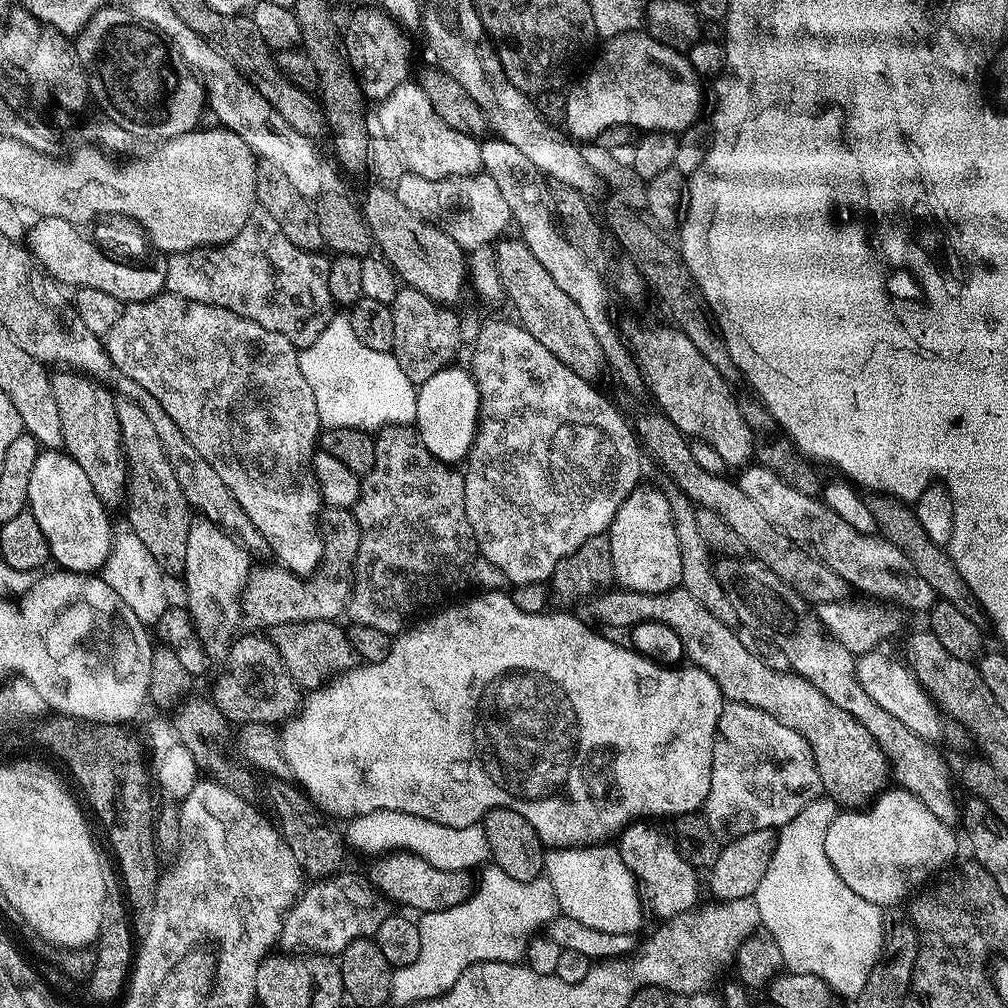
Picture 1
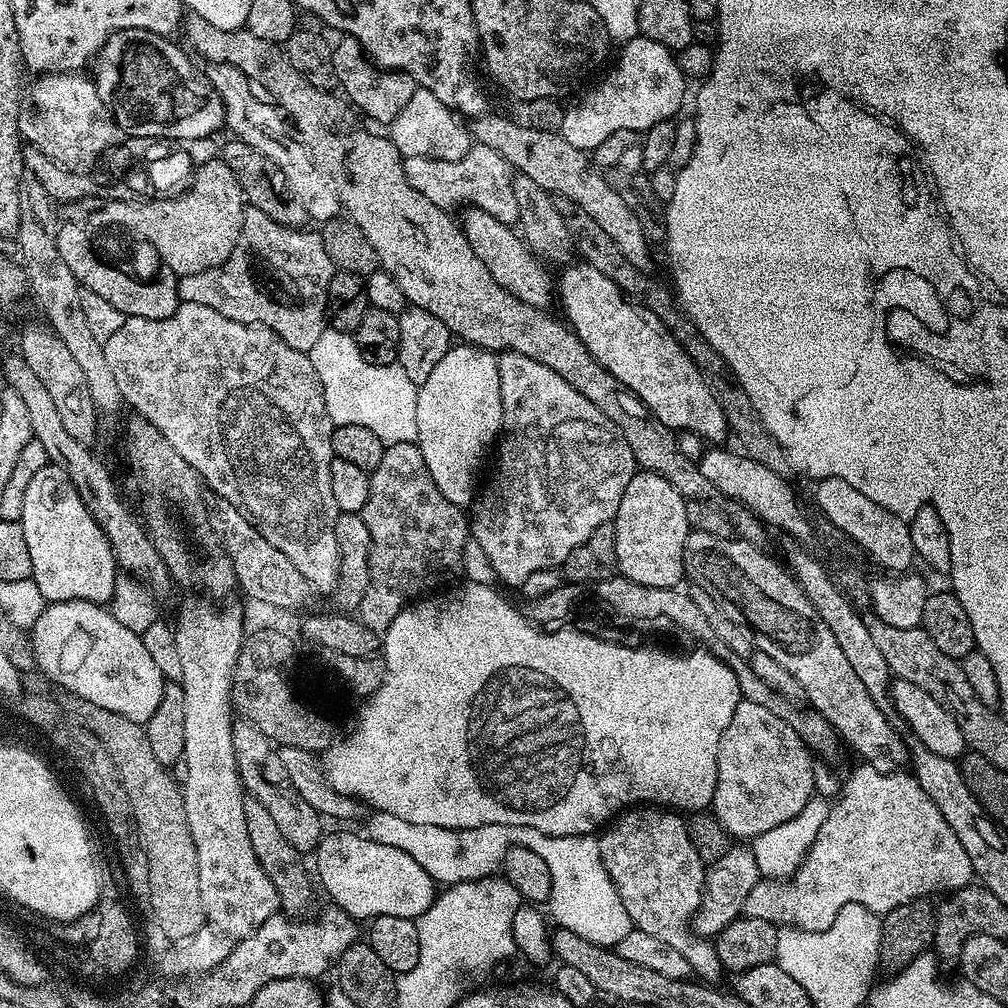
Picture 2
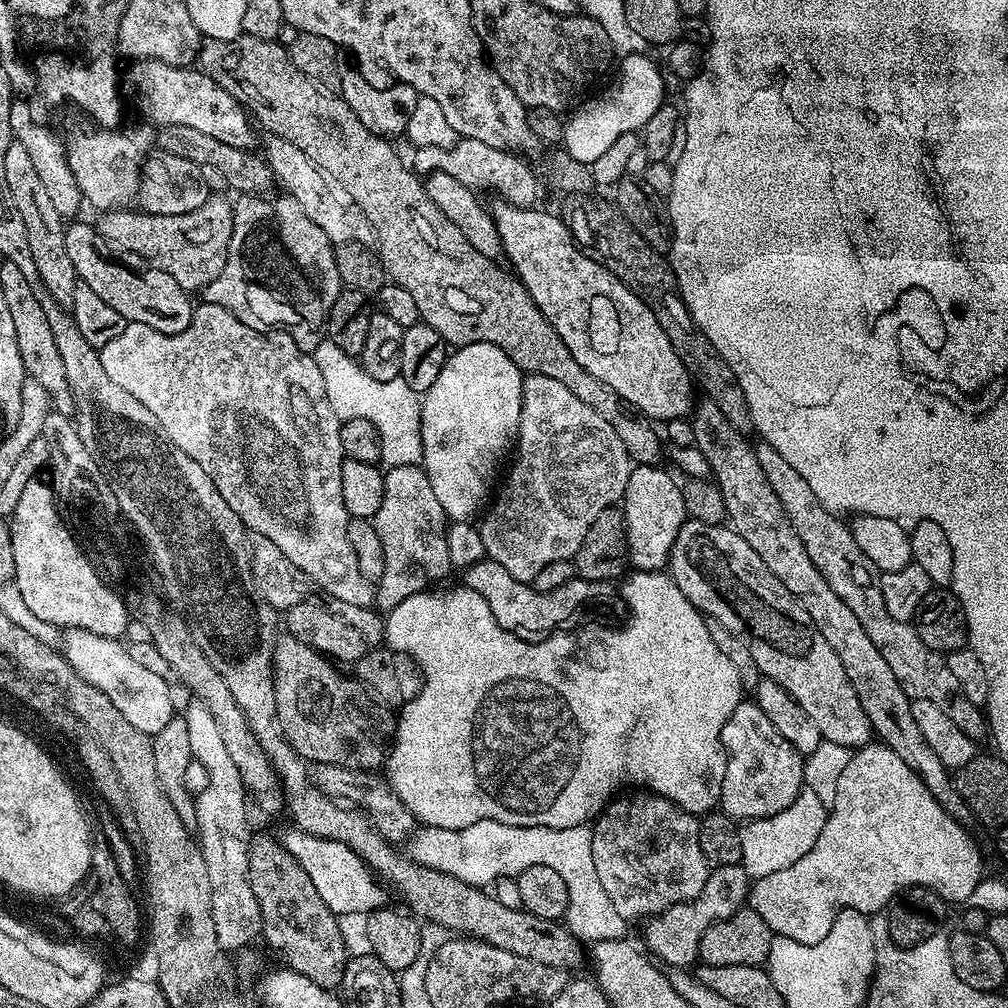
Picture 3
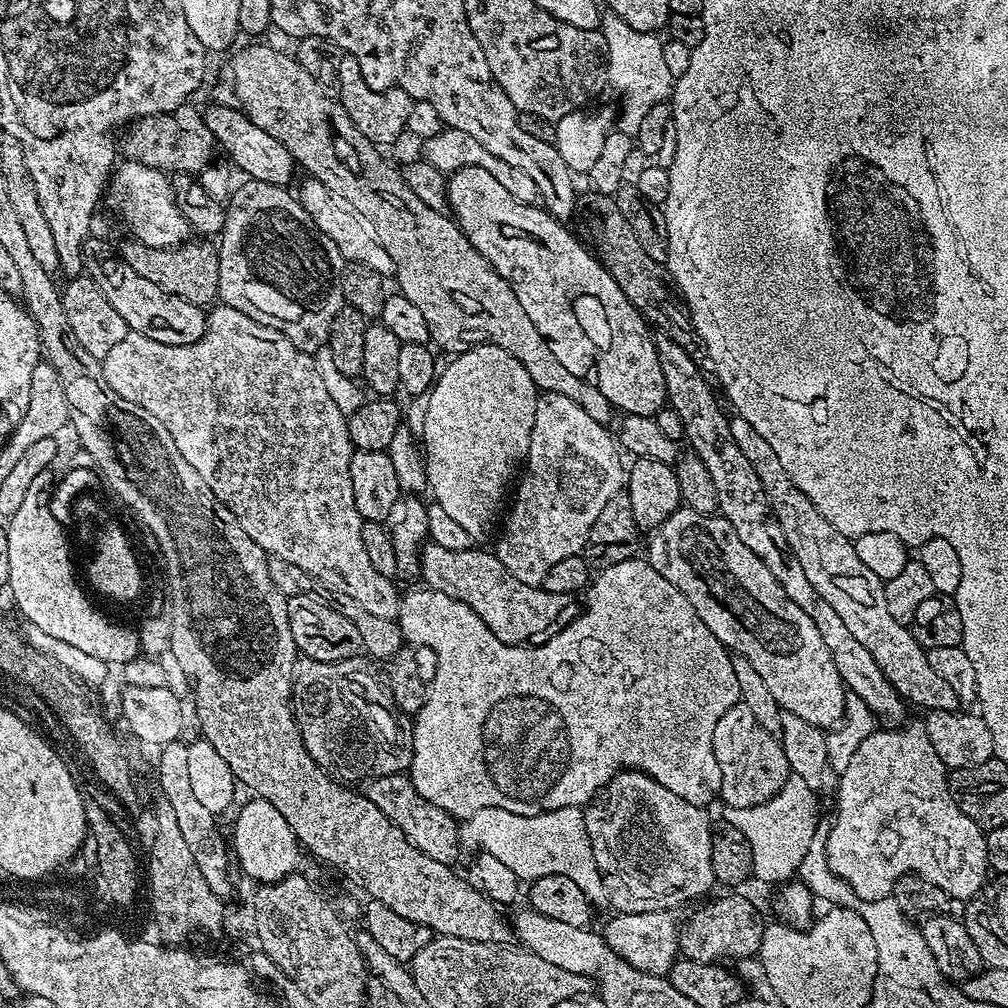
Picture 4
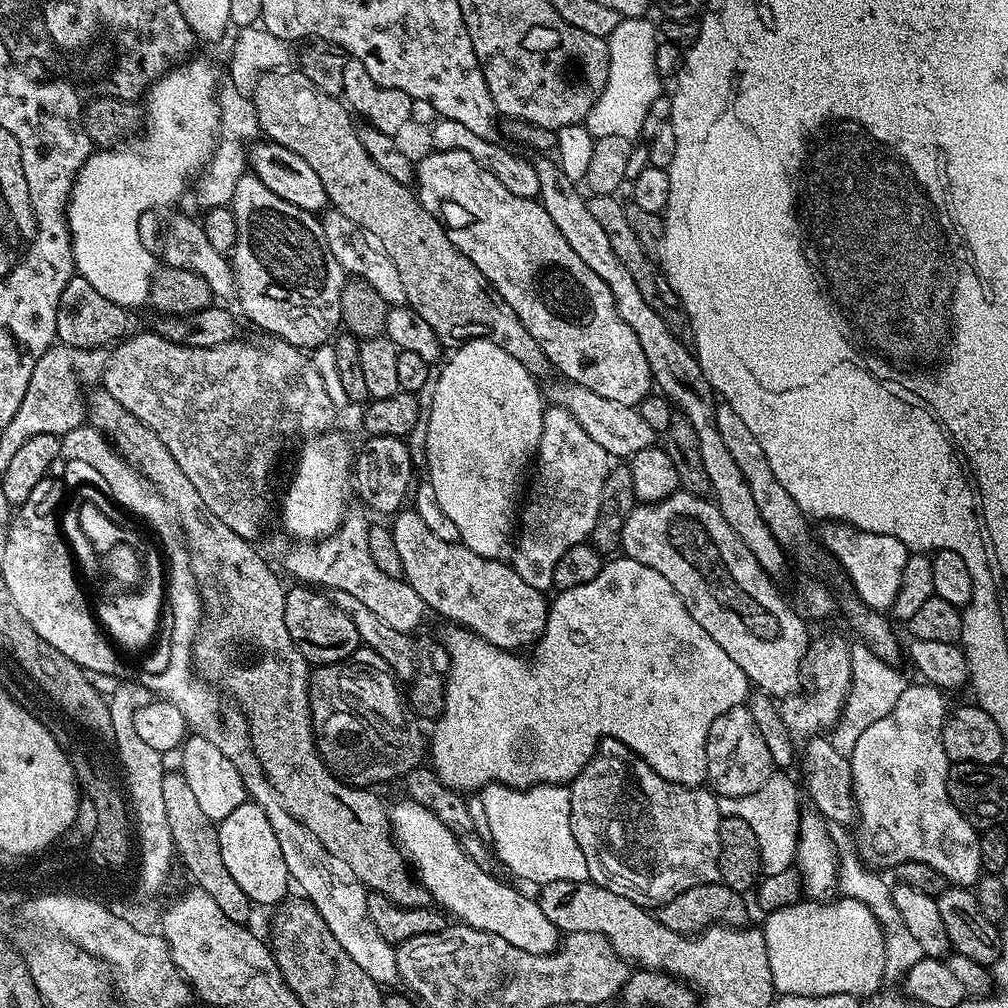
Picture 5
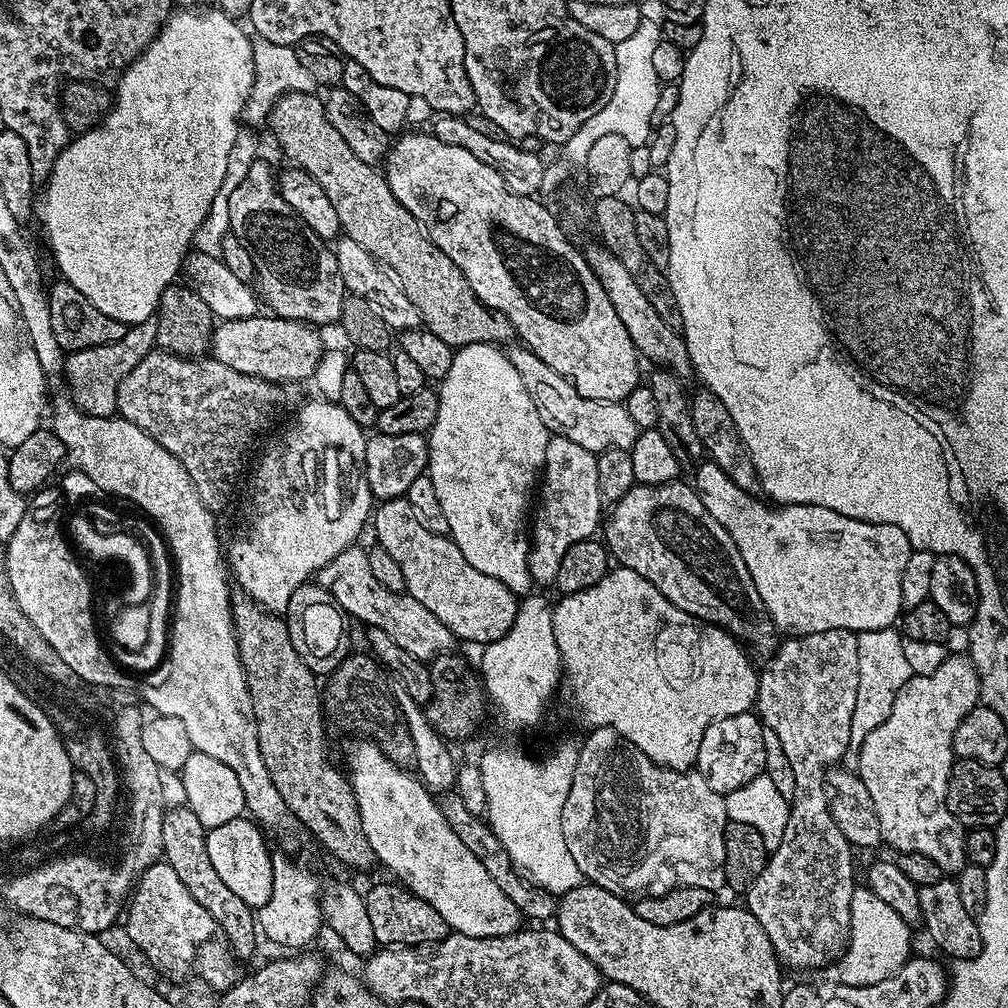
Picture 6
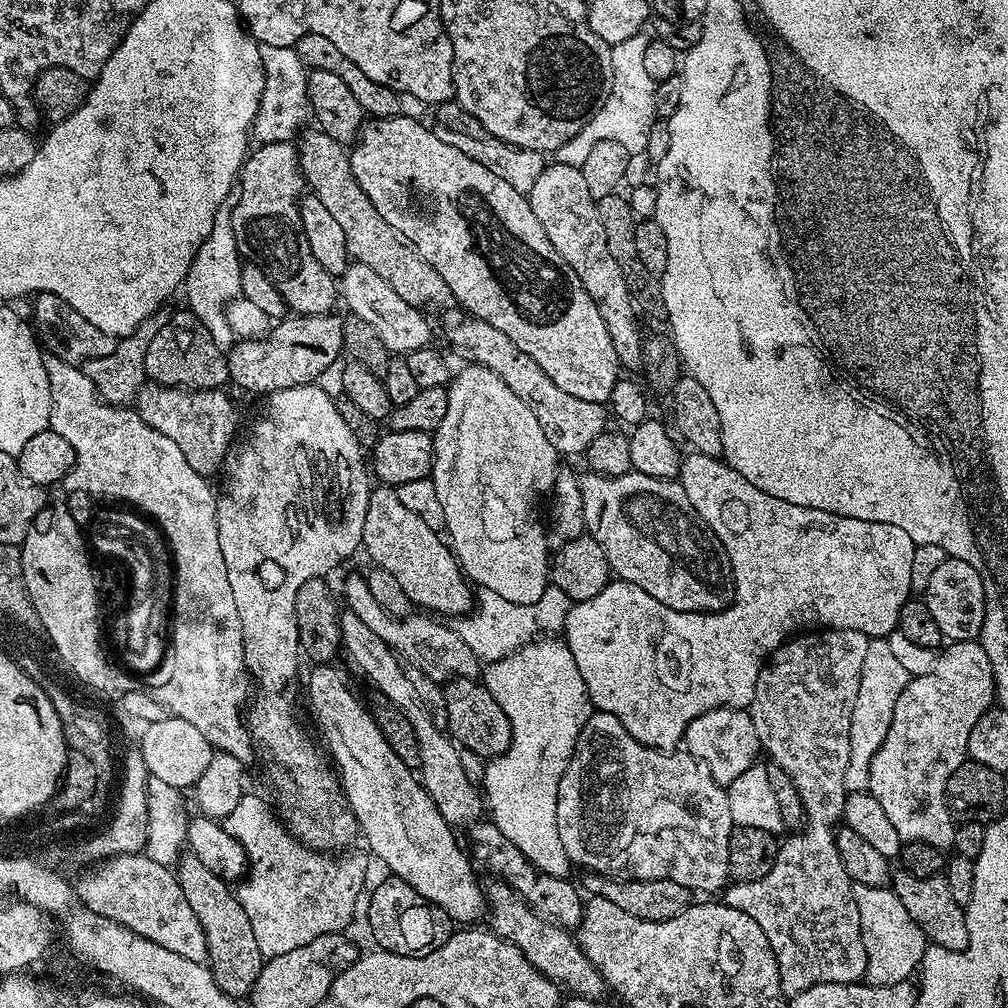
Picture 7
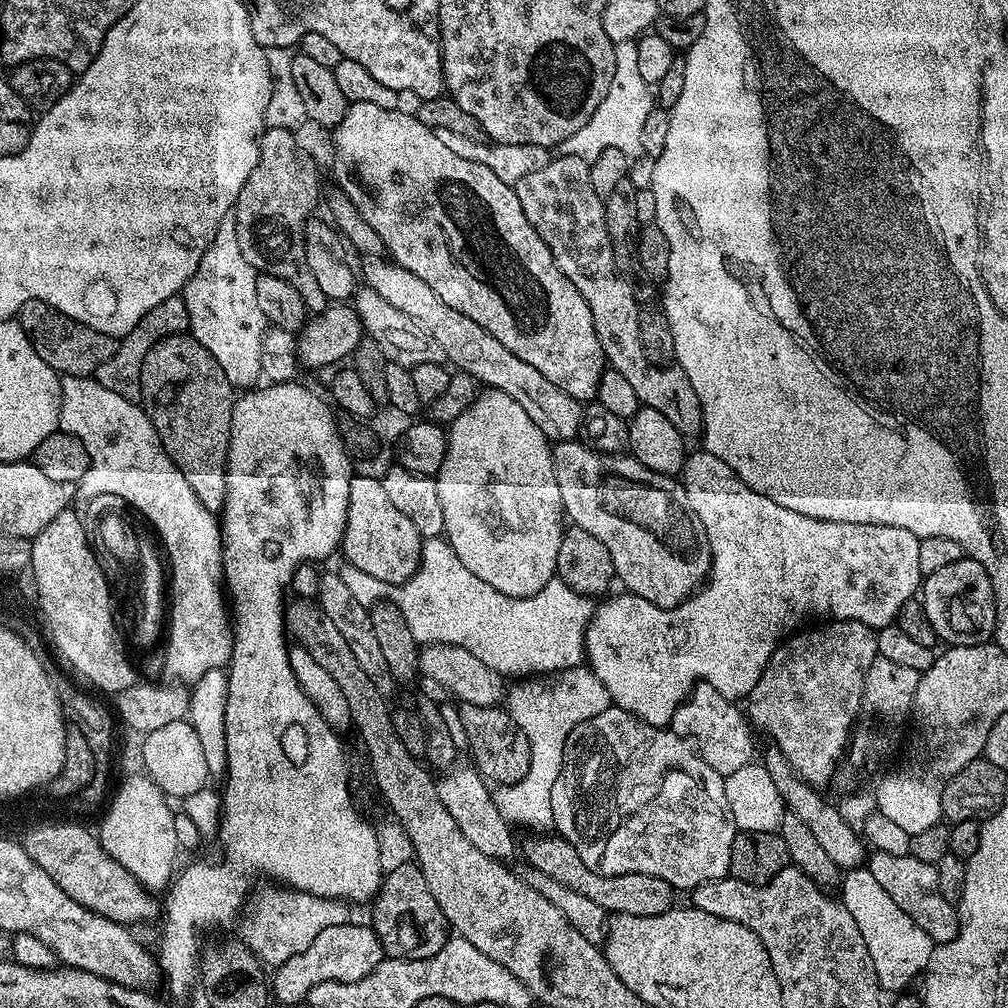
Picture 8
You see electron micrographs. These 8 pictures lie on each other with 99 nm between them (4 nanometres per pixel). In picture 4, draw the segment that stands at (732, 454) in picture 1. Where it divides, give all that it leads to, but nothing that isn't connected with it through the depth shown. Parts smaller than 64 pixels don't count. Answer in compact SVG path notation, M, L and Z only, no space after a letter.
M467 164L465 168L460 168L456 172L451 173L447 177L447 181L448 203L451 215L456 223L459 224L460 229L466 234L468 241L492 263L497 274L502 278L506 278L506 282L514 290L518 302L522 302L522 310L526 310L527 316L530 317L530 322L534 322L534 326L538 326L540 333L547 338L550 350L554 350L554 356L558 358L558 362L562 362L562 366L566 366L566 370L570 370L570 374L578 374L578 378L593 381L596 388L602 390L604 397L612 403L613 409L620 411L621 408L621 413L630 416L655 417L656 411L665 407L666 393L664 390L664 374L659 362L658 350L656 349L656 340L654 335L652 336L653 329L650 327L646 317L629 302L626 294L622 294L618 282L614 282L614 278L608 273L608 269L600 263L599 259L589 249L588 253L580 245L579 238L572 236L567 223L553 218L549 214L548 209L543 206L518 202L518 198L514 198L514 194L510 194L510 190L506 190L506 186L502 186L502 182L498 182L498 178L494 178L494 174L490 174L490 170L486 170L482 166L470 166Z

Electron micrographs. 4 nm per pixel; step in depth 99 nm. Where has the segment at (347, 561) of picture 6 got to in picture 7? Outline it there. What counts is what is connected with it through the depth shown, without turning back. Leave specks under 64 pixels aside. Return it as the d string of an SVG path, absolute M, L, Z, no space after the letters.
M363 575L345 578L342 600L343 603L344 600L348 603L345 604L347 611L358 614L358 618L362 618L362 622L366 622L366 626L370 626L370 630L374 630L374 634L378 634L378 638L382 638L382 642L386 642L393 652L403 657L409 665L412 663L413 669L425 672L430 678L441 682L447 682L457 676L476 678L481 675L482 662L474 654L474 650L470 650L470 646L462 642L455 627L448 625L447 628L444 624L438 624L434 621L437 619L426 614L409 614L403 618L392 616L386 610L382 610L382 606L378 606Z

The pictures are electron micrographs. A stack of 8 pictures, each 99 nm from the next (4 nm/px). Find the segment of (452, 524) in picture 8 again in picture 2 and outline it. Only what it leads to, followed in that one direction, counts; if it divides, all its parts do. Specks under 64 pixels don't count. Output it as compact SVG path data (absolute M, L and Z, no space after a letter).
M457 343L449 348L442 362L434 366L430 378L419 385L416 393L416 443L422 450L422 458L426 458L426 470L430 470L430 478L434 478L434 484L442 490L446 500L462 509L473 503L484 455L487 452L489 455L504 426L496 361L497 357L491 351Z

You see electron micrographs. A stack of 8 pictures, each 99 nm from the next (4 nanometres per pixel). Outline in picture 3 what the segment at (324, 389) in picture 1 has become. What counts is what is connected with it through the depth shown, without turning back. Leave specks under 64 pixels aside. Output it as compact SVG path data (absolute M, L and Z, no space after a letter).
M321 339L314 353L318 370L322 370L322 382L326 382L326 398L334 406L334 414L340 421L350 418L366 418L378 426L382 438L381 461L388 468L420 464L424 458L422 450L422 430L420 429L421 397L405 380L378 382L370 378L359 359L348 356L330 339Z

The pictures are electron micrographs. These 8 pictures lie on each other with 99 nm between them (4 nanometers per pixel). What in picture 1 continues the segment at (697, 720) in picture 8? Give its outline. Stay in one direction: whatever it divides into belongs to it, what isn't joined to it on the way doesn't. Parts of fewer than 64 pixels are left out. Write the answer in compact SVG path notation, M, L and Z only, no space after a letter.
M731 702L725 703L722 714L718 718L716 741L714 742L714 750L712 751L710 794L704 799L704 807L702 809L702 815L710 822L710 830L714 830L716 836L723 838L725 841L729 841L736 840L742 834L750 834L754 830L766 830L767 828L779 830L783 824L790 822L790 818L794 818L794 814L798 814L798 810L810 806L810 802L821 799L821 796L822 789L820 779L818 778L818 766L814 762L814 754L810 750L806 738L802 734L798 734L798 730L794 730L790 726L782 726L782 722L778 722L778 718L770 718L770 714L766 714L754 706L734 704Z

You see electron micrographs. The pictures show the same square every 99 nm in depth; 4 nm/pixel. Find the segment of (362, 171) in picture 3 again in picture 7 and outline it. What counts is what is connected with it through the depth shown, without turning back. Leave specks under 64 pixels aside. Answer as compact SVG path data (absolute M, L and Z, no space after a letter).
M305 131L298 140L300 175L304 177L305 185L316 195L318 202L326 205L326 210L330 210L330 215L336 219L338 226L342 226L346 234L349 257L353 261L370 266L370 270L374 270L378 278L386 278L394 294L410 302L410 306L428 310L431 304L436 308L452 304L452 291L442 280L442 274L438 274L438 270L434 270L430 262L421 258L416 249L384 221L382 214L374 210L368 195L354 178L352 161L345 145L322 131L307 132Z

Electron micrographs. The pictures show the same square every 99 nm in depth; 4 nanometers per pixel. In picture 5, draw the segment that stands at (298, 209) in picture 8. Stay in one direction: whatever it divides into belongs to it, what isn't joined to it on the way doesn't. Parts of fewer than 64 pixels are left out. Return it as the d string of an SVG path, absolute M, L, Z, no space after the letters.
M245 174L238 179L230 207L238 226L238 238L230 253L230 261L234 282L236 283L234 296L236 300L240 299L241 310L264 331L261 333L271 334L273 337L284 340L287 344L304 346L304 343L313 343L312 345L315 345L317 342L331 341L337 335L336 327L339 329L342 324L340 303L342 302L342 290L346 283L346 273L342 266L338 266L338 258L334 258L334 254L330 254L330 246L326 246L326 234L324 233L323 223L313 213L306 210L298 210L298 206L290 206L290 202L286 202L286 198L278 198L278 194L274 194L274 190L269 190L268 187L262 186L260 179L251 174Z

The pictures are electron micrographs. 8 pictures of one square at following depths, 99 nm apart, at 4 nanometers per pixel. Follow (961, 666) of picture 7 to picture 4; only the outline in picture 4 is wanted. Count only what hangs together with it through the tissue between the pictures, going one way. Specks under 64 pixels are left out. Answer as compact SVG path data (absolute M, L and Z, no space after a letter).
M920 722L905 723L902 730L896 726L889 727L887 730L875 730L858 746L853 757L850 758L849 764L839 773L840 785L836 788L836 817L832 820L832 829L830 827L827 829L824 842L824 851L828 854L828 864L836 875L848 881L857 896L863 900L877 900L883 896L890 896L898 878L909 874L921 876L926 882L934 882L938 886L938 890L945 892L953 901L967 902L981 895L980 887L987 882L988 876L990 877L986 832L973 820L966 818L966 814L962 814L962 810L958 810L958 802L954 802L948 789L948 773L949 769L944 767L942 758L938 758L938 754L934 754L934 746L930 746L930 738L926 734L923 723Z

